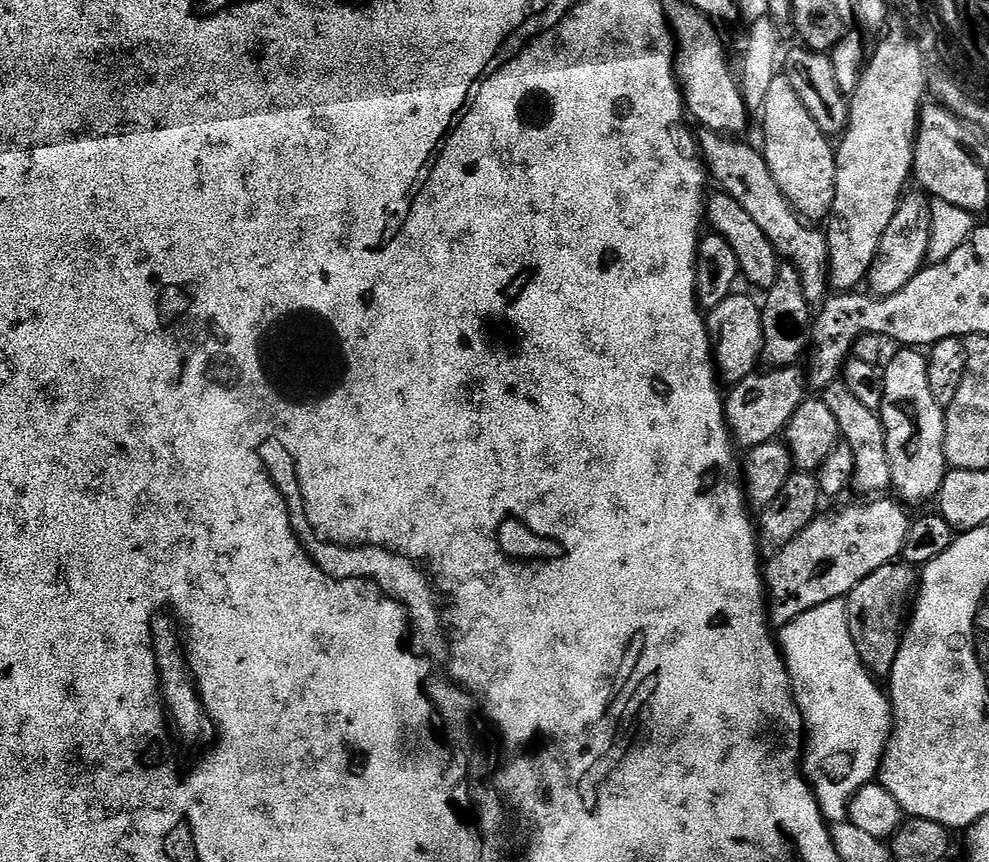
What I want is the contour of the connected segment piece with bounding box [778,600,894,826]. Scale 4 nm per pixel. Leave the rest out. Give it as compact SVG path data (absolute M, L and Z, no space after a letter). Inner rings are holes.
M844 600L826 602L819 608L815 608L806 614L802 614L798 618L794 618L794 622L790 622L786 627L779 629L778 643L784 657L784 665L788 668L788 679L792 681L794 703L798 709L799 719L801 721L803 719L805 720L805 724L802 724L803 731L806 733L806 743L802 748L802 771L804 773L804 778L812 785L812 792L815 794L816 800L820 804L820 809L824 814L824 818L828 821L829 825L835 826L837 824L843 824L849 819L852 797L855 796L860 789L867 786L867 784L873 783L873 781L877 779L878 773L881 771L881 761L883 761L887 753L894 731L893 701L890 699L889 693L885 691L885 689L884 692L880 689L881 681L873 675L868 665L864 663L864 660L860 656L858 646L854 644L854 638L850 634L848 606ZM836 756L844 756L844 764L836 764Z

